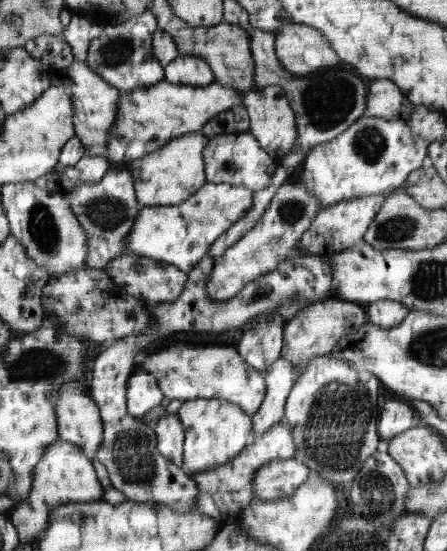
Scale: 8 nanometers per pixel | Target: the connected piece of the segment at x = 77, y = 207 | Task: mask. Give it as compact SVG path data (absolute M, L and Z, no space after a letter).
M109 170L99 182L81 181L71 193L67 193L67 198L72 204L73 212L80 218L80 224L90 241L90 254L86 266L105 270L115 257L127 252L125 239L133 230L133 226L136 226L137 214L140 214L143 207L136 196L132 172Z

